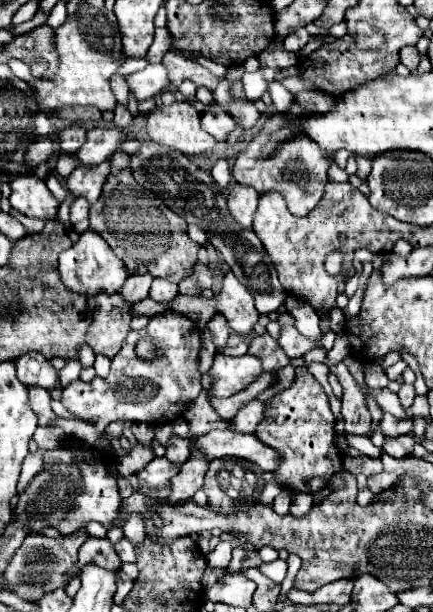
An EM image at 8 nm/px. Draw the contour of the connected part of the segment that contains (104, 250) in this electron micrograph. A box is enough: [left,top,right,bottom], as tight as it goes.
[59,230,129,296]

